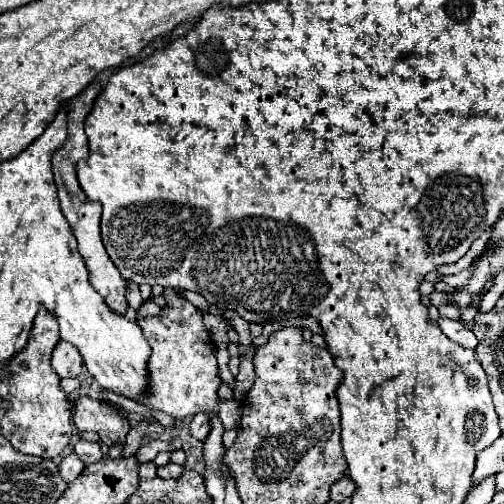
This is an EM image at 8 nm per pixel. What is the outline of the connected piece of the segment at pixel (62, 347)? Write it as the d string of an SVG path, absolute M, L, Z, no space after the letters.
M60 341L52 353L52 367L60 377L78 377L82 371L82 359L76 347Z

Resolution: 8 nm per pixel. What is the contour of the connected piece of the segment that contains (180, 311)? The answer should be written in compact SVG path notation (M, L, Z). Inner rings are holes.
M164 289L164 299L168 301L168 307L162 309L162 315L138 319L138 325L152 347L152 357L148 361L152 395L148 397L148 407L176 419L194 417L198 413L218 413L218 387L222 379L216 363L216 349L202 323L202 315L192 303L182 299L176 289Z

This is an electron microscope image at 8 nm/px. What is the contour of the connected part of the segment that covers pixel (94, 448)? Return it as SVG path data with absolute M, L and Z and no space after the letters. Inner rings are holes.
M80 439L80 441L74 445L74 453L76 453L86 465L92 465L92 463L96 463L96 461L102 457L100 445L98 445L98 443L84 441L84 439Z

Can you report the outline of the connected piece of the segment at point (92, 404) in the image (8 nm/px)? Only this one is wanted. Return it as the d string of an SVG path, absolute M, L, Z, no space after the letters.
M80 397L76 401L74 423L80 431L96 431L100 441L108 447L114 443L124 443L131 428L126 417L116 407L110 407L108 403L96 401L92 397Z

